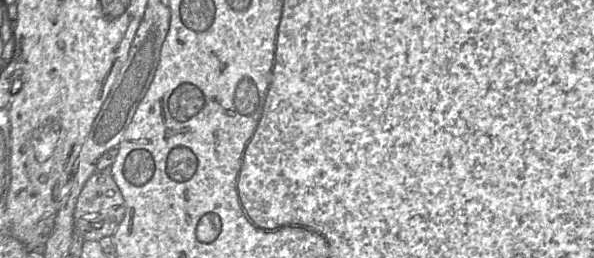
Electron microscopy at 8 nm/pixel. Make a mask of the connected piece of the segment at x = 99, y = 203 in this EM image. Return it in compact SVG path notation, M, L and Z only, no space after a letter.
M108 170L95 171L84 184L74 210L74 228L84 240L99 241L114 234L125 215L124 198Z

